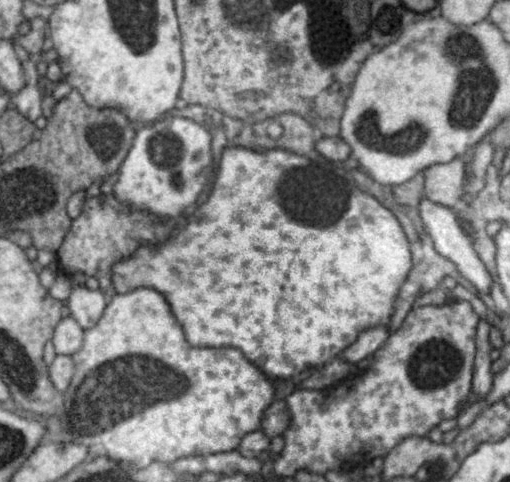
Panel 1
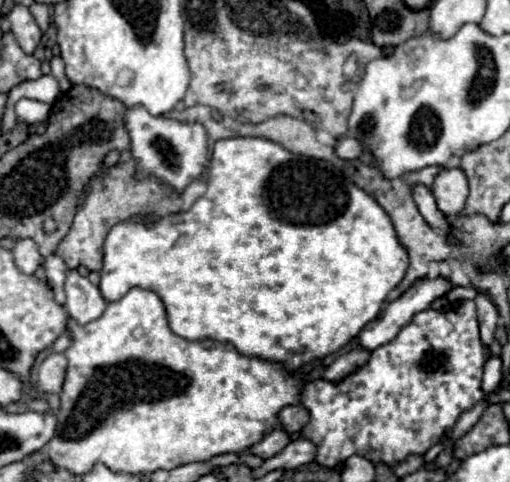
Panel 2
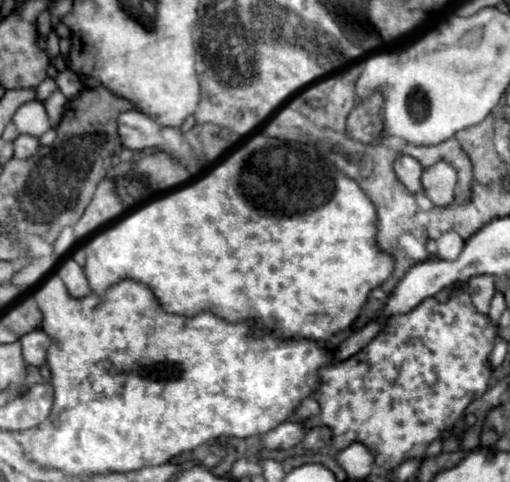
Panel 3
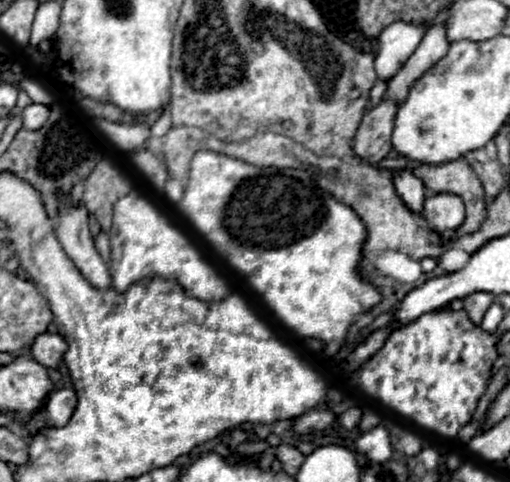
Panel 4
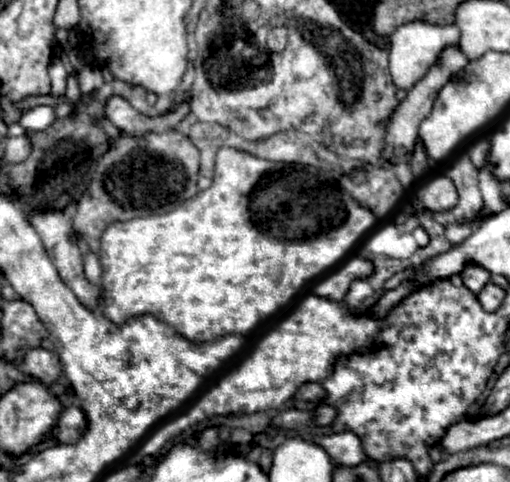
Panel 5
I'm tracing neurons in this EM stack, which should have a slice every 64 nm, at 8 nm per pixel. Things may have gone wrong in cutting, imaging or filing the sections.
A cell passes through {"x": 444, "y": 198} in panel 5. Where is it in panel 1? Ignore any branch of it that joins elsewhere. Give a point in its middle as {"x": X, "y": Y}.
{"x": 445, "y": 184}

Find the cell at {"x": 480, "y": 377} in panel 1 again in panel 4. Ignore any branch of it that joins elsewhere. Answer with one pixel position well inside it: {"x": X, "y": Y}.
{"x": 477, "y": 304}

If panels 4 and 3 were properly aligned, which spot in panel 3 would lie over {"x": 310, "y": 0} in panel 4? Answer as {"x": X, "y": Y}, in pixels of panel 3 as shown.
{"x": 325, "y": 0}

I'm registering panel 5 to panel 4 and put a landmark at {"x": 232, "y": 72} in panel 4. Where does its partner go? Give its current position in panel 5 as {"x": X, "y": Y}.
{"x": 251, "y": 68}

